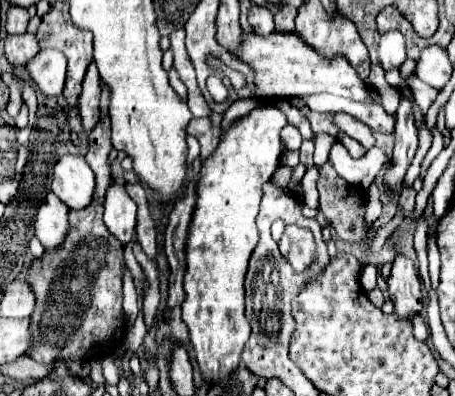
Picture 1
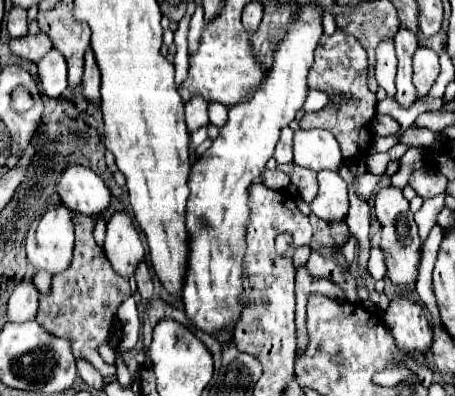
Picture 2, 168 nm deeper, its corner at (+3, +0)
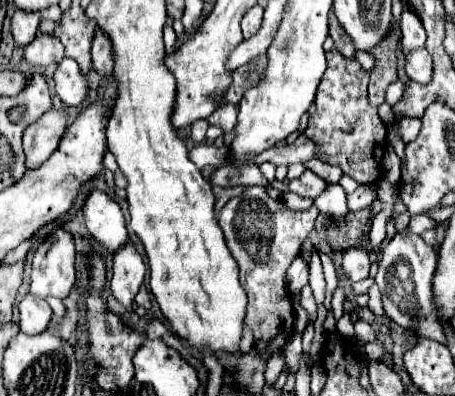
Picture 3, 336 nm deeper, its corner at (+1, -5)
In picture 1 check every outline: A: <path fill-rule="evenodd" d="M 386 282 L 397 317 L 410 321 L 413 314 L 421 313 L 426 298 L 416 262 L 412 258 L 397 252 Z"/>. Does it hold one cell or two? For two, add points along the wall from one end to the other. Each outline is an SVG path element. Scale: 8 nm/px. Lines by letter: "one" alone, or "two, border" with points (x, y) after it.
A: one

